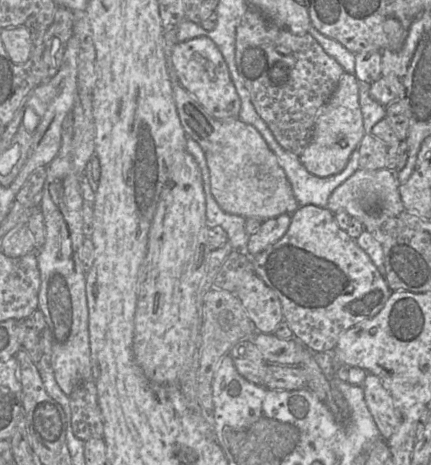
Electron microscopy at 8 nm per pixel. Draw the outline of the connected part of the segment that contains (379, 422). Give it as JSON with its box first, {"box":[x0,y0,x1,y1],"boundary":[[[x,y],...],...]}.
{"box":[362,373,401,439],"boundary":[[[367,373],[362,388],[367,407],[380,431],[381,438],[389,439],[401,425],[400,411],[394,406],[391,395],[376,375]]]}

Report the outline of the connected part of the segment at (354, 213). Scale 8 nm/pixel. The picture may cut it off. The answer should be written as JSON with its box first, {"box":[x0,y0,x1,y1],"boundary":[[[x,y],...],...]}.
{"box":[326,168,405,222],"boundary":[[[386,168],[358,169],[332,192],[326,208],[332,213],[345,211],[351,218],[356,218],[361,222],[364,222],[364,219],[369,219],[368,213],[383,213],[390,217],[399,217],[405,210],[400,197],[399,186],[400,183],[395,171]]]}

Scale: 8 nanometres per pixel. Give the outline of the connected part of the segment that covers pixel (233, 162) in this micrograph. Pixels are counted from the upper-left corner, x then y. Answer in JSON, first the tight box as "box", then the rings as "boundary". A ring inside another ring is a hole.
{"box":[172,82,300,221],"boundary":[[[172,82],[172,88],[181,125],[187,137],[194,139],[205,154],[210,174],[211,193],[224,212],[239,215],[245,219],[259,218],[264,221],[282,214],[291,215],[300,207],[277,157],[255,127],[239,119],[214,118],[180,83]]]}

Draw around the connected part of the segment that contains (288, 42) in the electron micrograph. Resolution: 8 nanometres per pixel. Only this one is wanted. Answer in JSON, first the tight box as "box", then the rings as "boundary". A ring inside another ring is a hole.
{"box":[236,7,344,156],"boundary":[[[248,7],[236,32],[236,66],[257,114],[267,124],[285,150],[300,156],[313,137],[317,115],[327,103],[344,74],[342,66],[330,57],[308,33],[295,35],[268,21],[258,10]]]}

